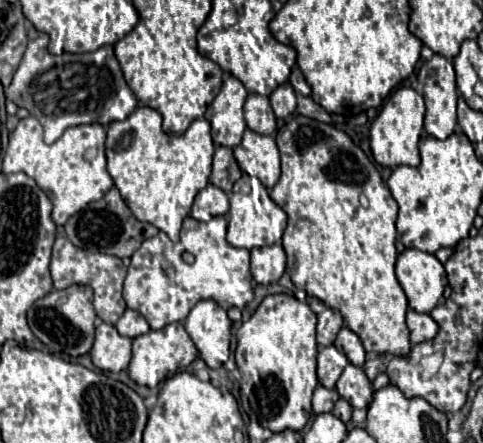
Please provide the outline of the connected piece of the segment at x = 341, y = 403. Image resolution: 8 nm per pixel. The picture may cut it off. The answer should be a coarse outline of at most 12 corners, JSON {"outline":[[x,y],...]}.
{"outline":[[338,399],[332,413],[346,423],[352,415],[350,403]]}

